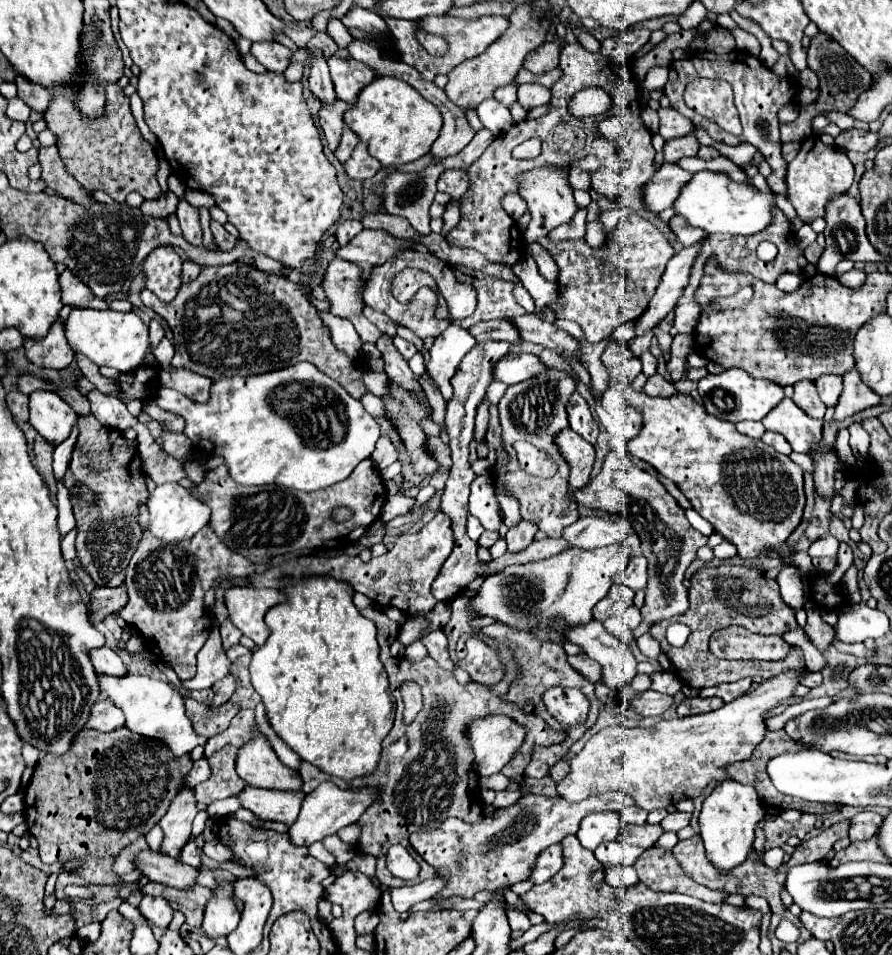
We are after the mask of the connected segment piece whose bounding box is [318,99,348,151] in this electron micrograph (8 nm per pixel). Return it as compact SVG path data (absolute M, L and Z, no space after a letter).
M336 99L332 105L330 103L328 105L322 105L320 111L318 111L320 127L322 127L324 135L326 135L328 145L330 145L332 151L336 149L336 145L340 141L340 133L344 129L344 121L342 121L342 115L344 113L340 113L340 111L346 111L346 109L348 109L348 103Z

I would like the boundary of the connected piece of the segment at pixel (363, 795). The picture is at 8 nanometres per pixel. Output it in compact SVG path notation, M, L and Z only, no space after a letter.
M334 783L318 785L312 793L308 793L304 797L302 811L300 811L296 823L288 831L292 843L308 847L314 841L320 841L322 837L332 835L350 823L356 823L360 819L360 815L364 813L364 809L368 809L368 805L372 805L372 801L376 801L376 797L378 797L376 787L362 787L362 789L352 791L352 789L340 789Z

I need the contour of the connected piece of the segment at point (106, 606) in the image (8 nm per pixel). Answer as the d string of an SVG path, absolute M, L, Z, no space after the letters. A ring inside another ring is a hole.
M124 585L110 589L110 587L96 587L90 593L90 603L88 603L88 619L92 625L104 621L108 615L114 615L128 603L128 593Z

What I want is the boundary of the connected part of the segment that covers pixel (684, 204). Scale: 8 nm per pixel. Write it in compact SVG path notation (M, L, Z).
M698 171L692 175L688 183L680 189L678 199L674 201L676 215L684 217L688 225L704 229L708 235L722 233L722 235L752 235L768 227L768 221L772 219L770 209L776 205L772 195L760 193L752 189L750 185L736 183L728 175L718 171Z

